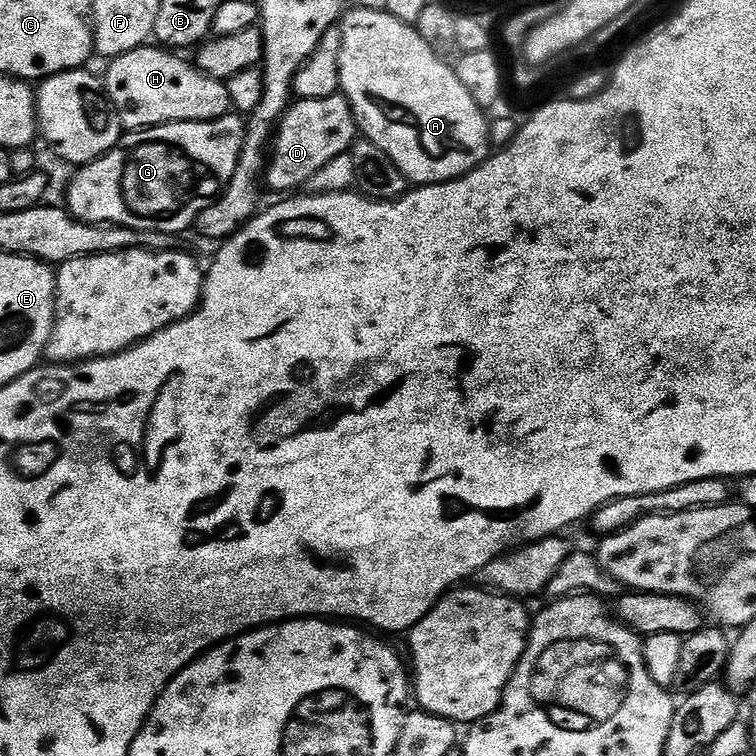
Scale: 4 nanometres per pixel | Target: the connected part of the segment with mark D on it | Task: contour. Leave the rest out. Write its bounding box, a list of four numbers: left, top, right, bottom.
[262,94,358,192]

